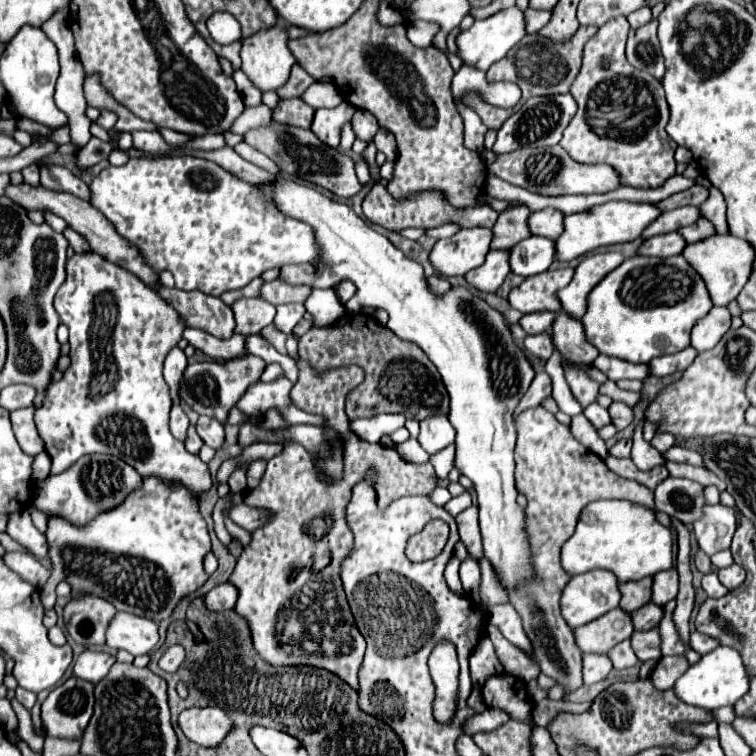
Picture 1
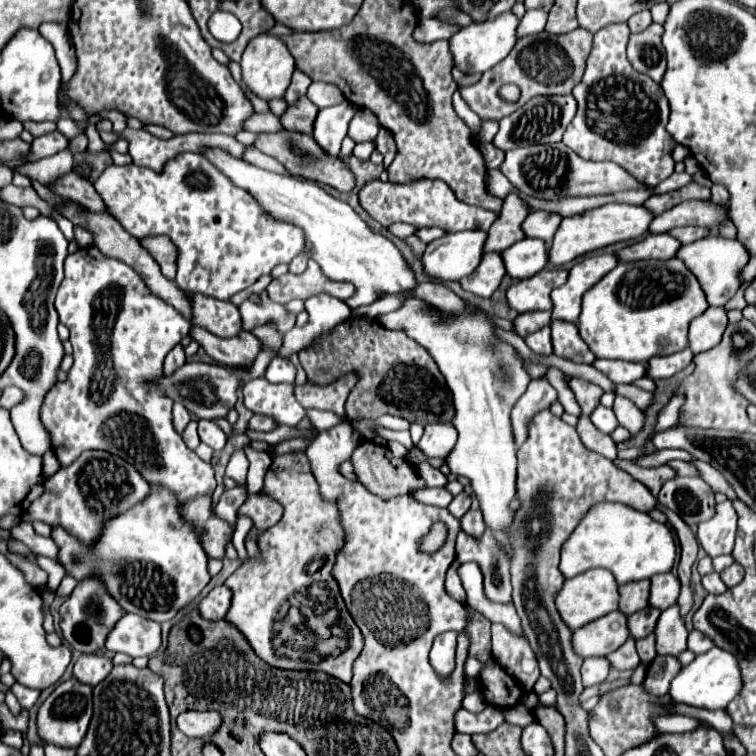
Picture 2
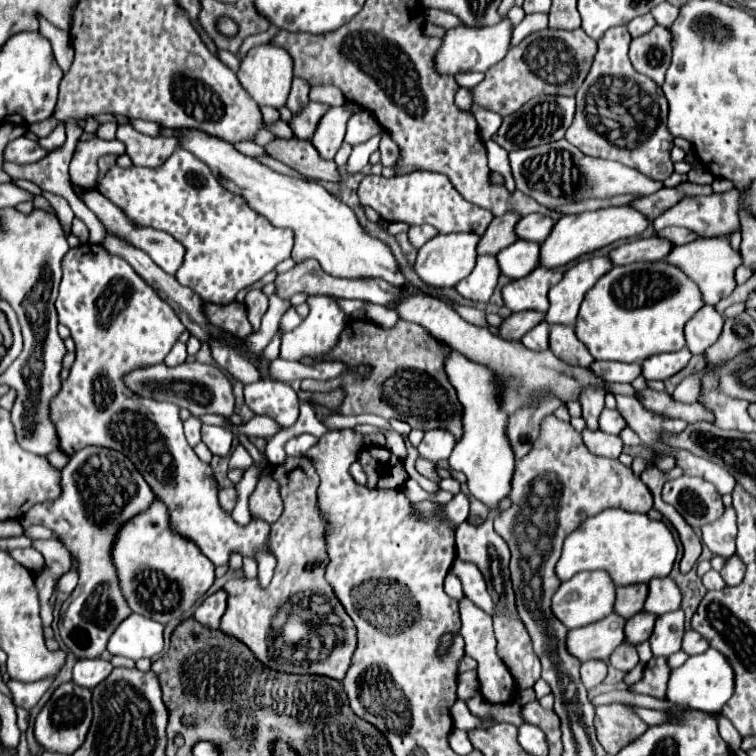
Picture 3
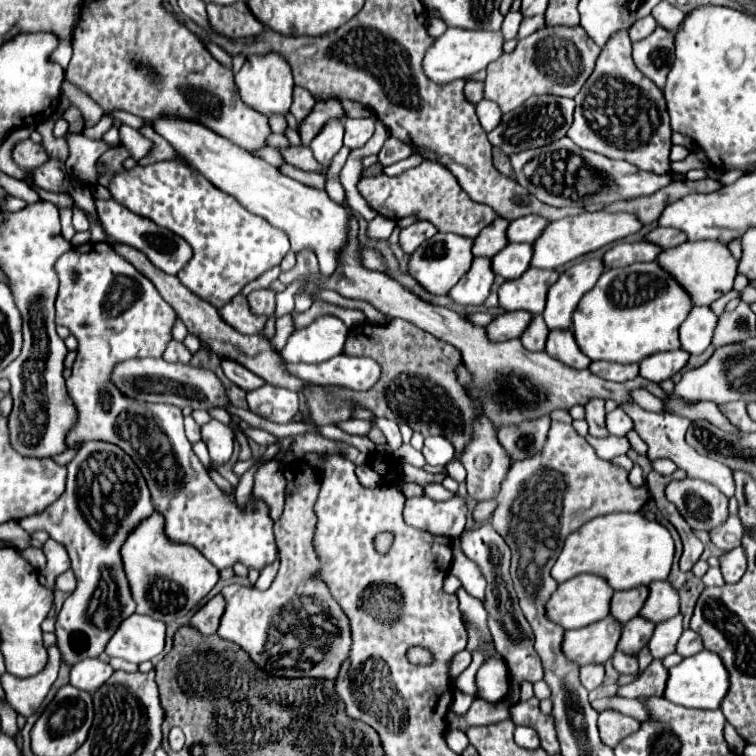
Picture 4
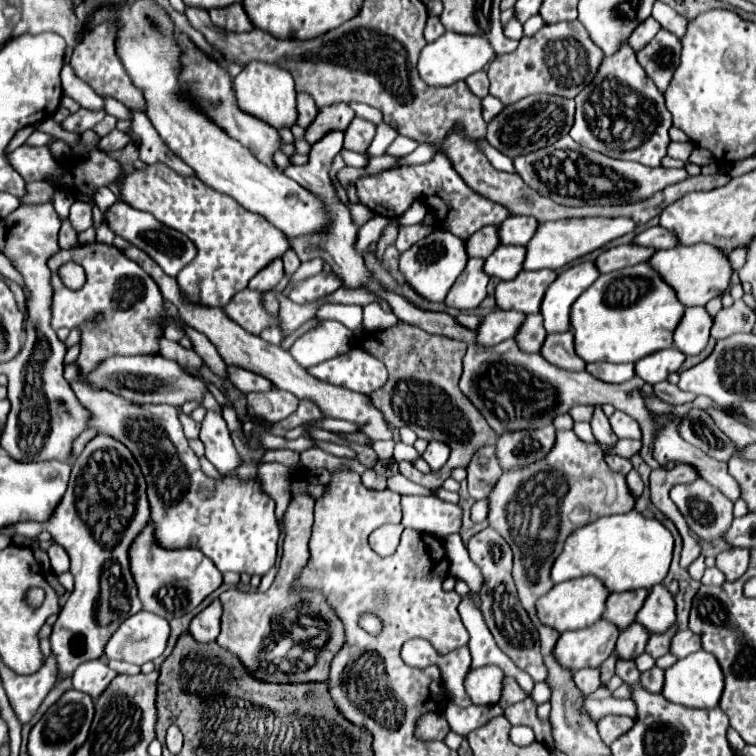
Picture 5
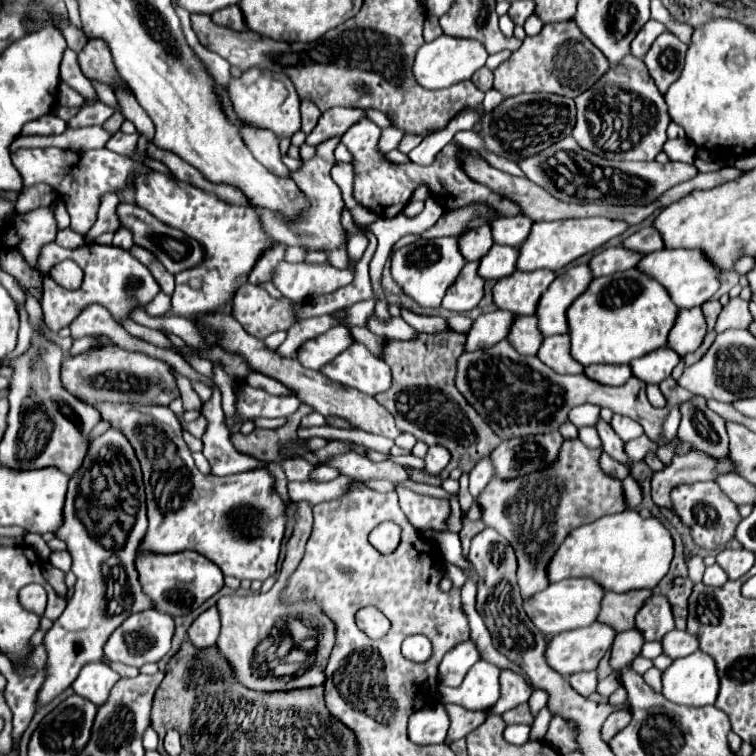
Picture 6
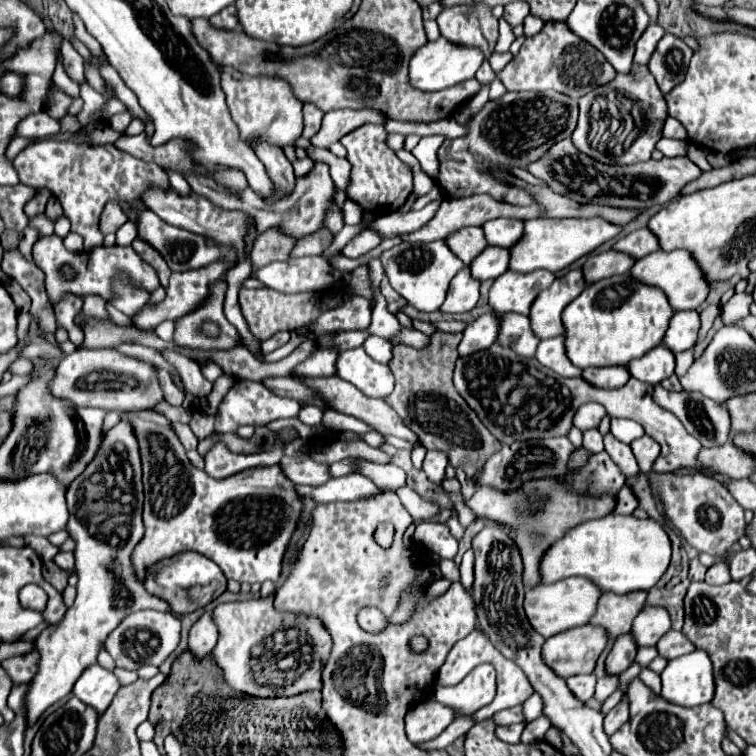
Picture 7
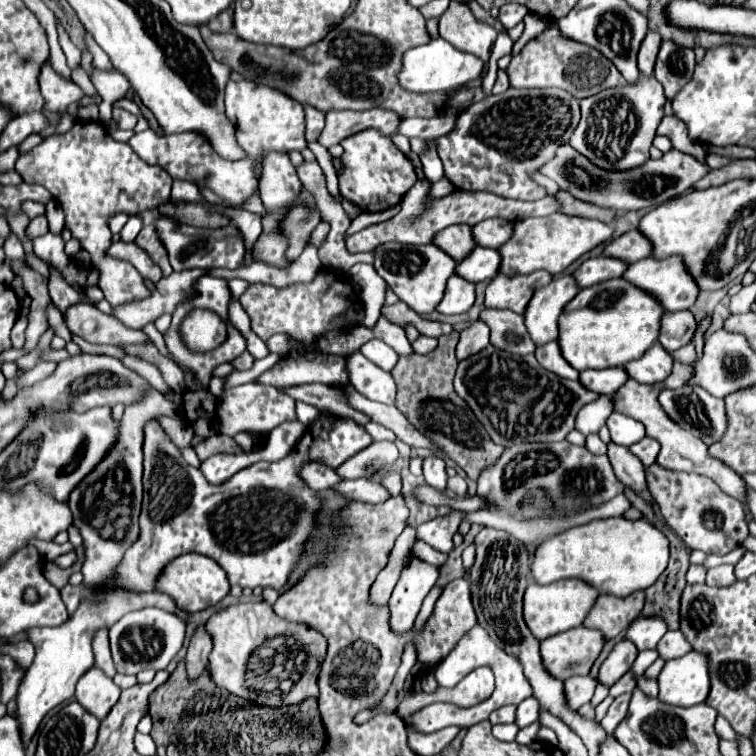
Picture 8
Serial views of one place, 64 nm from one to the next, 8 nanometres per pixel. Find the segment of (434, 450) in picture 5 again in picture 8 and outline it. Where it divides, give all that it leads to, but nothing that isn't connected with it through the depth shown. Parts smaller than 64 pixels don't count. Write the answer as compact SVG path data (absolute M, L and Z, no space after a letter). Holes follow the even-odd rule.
M428 456L424 460L424 480L436 488L438 492L444 492L446 490L446 470L444 470L444 460L440 456Z

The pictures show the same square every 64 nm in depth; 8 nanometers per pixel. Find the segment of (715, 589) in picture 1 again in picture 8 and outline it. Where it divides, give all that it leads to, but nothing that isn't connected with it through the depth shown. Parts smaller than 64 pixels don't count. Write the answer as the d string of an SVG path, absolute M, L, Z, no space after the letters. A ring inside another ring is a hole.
M720 564L720 566L708 570L708 576L706 576L708 586L730 586L734 582L736 582L734 566L730 566L730 564Z

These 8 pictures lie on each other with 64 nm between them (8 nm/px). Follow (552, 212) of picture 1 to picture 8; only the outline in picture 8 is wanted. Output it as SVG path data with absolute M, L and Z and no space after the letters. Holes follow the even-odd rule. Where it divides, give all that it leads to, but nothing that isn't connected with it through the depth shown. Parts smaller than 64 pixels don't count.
M488 218L472 226L472 236L478 246L498 248L498 244L492 244L492 242L504 244L512 236L512 224L502 218Z

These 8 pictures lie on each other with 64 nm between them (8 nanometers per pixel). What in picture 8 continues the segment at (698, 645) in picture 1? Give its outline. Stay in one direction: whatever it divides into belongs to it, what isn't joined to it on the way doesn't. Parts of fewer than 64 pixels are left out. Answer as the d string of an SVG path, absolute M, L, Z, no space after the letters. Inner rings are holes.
M680 630L666 632L664 638L658 642L658 652L660 652L660 658L664 658L664 660L680 658L680 656L688 654L690 650L692 650L692 646L686 642L686 638L682 636Z

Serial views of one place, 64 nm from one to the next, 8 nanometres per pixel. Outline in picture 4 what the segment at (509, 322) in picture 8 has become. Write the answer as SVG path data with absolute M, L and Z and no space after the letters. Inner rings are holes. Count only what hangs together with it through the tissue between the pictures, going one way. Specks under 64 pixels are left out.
M534 316L532 322L528 324L526 332L520 336L522 340L522 346L530 352L540 352L544 350L544 344L546 344L546 336L548 336L548 328L542 320L542 316Z

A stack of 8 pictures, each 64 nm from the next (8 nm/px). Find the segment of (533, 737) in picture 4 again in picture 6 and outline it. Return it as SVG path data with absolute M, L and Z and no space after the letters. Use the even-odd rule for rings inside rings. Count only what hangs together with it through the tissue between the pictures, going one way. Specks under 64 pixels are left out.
M506 726L504 738L512 744L524 744L528 742L528 732L530 732L530 726Z

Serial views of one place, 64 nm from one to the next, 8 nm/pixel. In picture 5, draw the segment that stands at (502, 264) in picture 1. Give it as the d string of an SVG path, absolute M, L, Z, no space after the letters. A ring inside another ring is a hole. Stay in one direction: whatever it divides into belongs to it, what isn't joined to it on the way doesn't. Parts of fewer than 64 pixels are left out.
M470 258L462 276L454 282L454 288L450 288L444 304L448 308L458 310L472 310L486 298L486 284L488 276L482 270L484 260L482 258Z

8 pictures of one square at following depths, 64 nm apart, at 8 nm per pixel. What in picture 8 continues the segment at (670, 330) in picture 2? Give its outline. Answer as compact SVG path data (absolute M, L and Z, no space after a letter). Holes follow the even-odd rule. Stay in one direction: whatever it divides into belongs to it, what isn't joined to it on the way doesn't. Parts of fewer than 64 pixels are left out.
M622 278L584 288L566 304L558 320L560 352L578 372L624 366L656 344L662 312L664 308L650 294L626 284Z

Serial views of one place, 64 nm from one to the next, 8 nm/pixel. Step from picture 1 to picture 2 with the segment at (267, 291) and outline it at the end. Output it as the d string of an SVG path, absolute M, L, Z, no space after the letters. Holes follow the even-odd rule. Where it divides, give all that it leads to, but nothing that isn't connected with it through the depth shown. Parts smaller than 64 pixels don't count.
M314 260L308 262L306 272L284 274L280 278L274 278L268 286L270 300L278 304L288 304L292 298L306 300L308 296L314 296L320 292L332 294L334 298L340 298L346 302L348 298L354 296L356 288L350 282L332 282L322 274L320 266Z

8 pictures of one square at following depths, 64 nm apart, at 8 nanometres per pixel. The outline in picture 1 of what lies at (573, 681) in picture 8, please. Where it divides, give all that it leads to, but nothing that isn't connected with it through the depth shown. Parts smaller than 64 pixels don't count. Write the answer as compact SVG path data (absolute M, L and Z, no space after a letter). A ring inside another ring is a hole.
M586 654L584 656L584 684L596 684L604 680L612 670L610 658L604 654Z

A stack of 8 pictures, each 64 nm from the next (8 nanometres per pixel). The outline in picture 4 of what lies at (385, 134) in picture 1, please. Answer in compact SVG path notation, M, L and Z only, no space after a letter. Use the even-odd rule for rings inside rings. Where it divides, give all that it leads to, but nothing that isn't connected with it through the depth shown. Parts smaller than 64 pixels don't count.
M392 136L392 138L386 140L384 148L380 150L378 160L380 160L384 166L388 166L388 164L394 164L394 162L398 162L398 160L402 160L402 158L408 158L412 152L414 152L412 144L402 142L402 140L398 140L398 138Z

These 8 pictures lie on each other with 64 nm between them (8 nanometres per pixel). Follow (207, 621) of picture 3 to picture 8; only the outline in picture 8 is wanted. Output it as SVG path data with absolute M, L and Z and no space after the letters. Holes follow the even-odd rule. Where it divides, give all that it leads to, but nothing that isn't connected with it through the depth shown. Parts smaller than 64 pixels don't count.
M198 628L196 634L192 636L192 642L190 642L188 654L186 654L186 674L190 680L196 680L204 672L210 650L212 650L212 640L210 640L208 632L204 628Z

